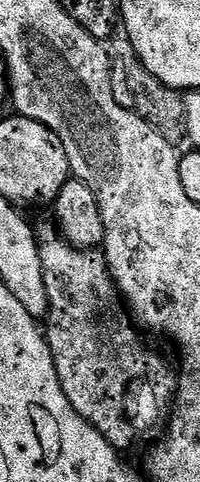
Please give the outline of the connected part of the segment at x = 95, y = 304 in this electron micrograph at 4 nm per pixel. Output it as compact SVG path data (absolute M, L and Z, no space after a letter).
M49 231L40 240L41 248L41 267L45 271L45 288L49 294L49 309L47 312L47 320L49 319L49 327L47 323L47 338L49 340L49 348L53 350L53 360L55 361L55 369L59 373L59 381L63 393L67 397L67 401L71 401L71 405L75 409L75 413L79 417L83 417L83 421L87 421L94 427L104 439L107 440L112 447L116 447L118 452L126 453L132 449L136 443L145 443L148 439L162 438L161 426L166 426L167 420L171 415L171 408L174 406L177 397L177 380L178 372L164 359L161 355L152 355L149 352L147 344L141 340L142 332L139 330L138 324L135 322L132 314L127 310L126 304L123 302L123 296L117 290L116 283L113 282L108 270L107 264L100 254L89 255L88 250L78 249L76 246L70 245L64 238L59 237L53 231Z

